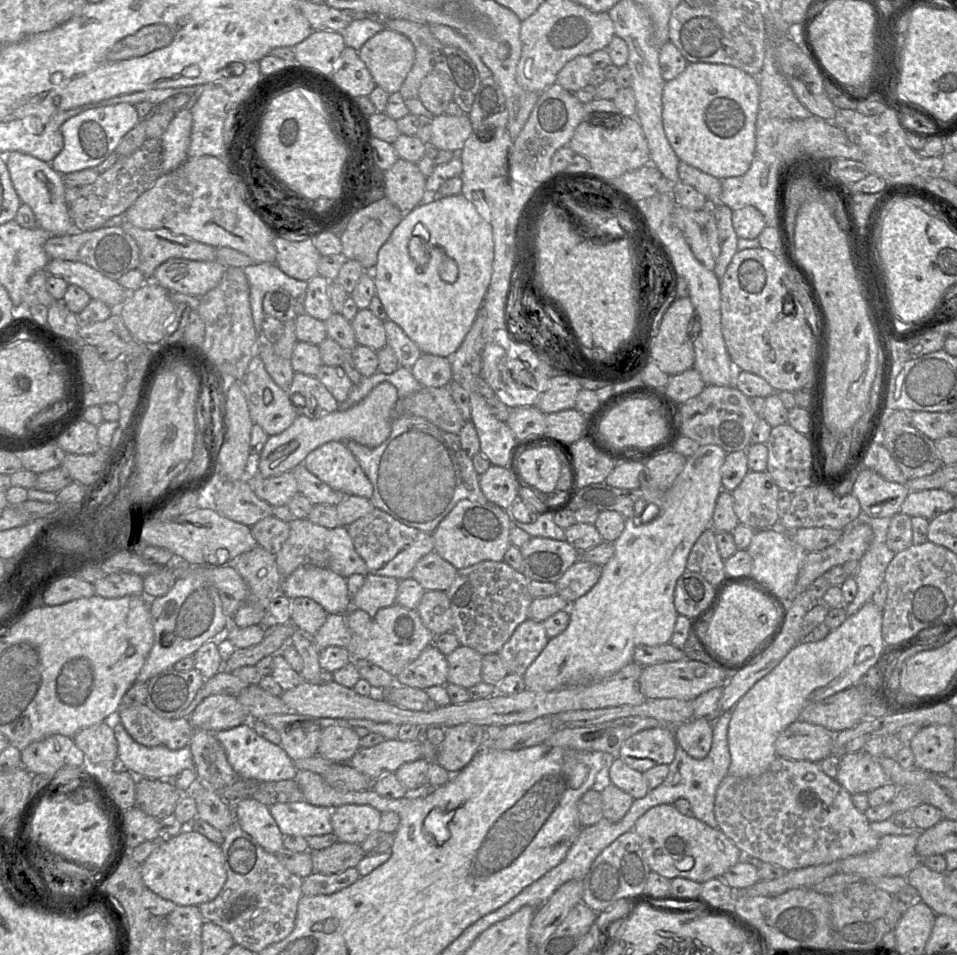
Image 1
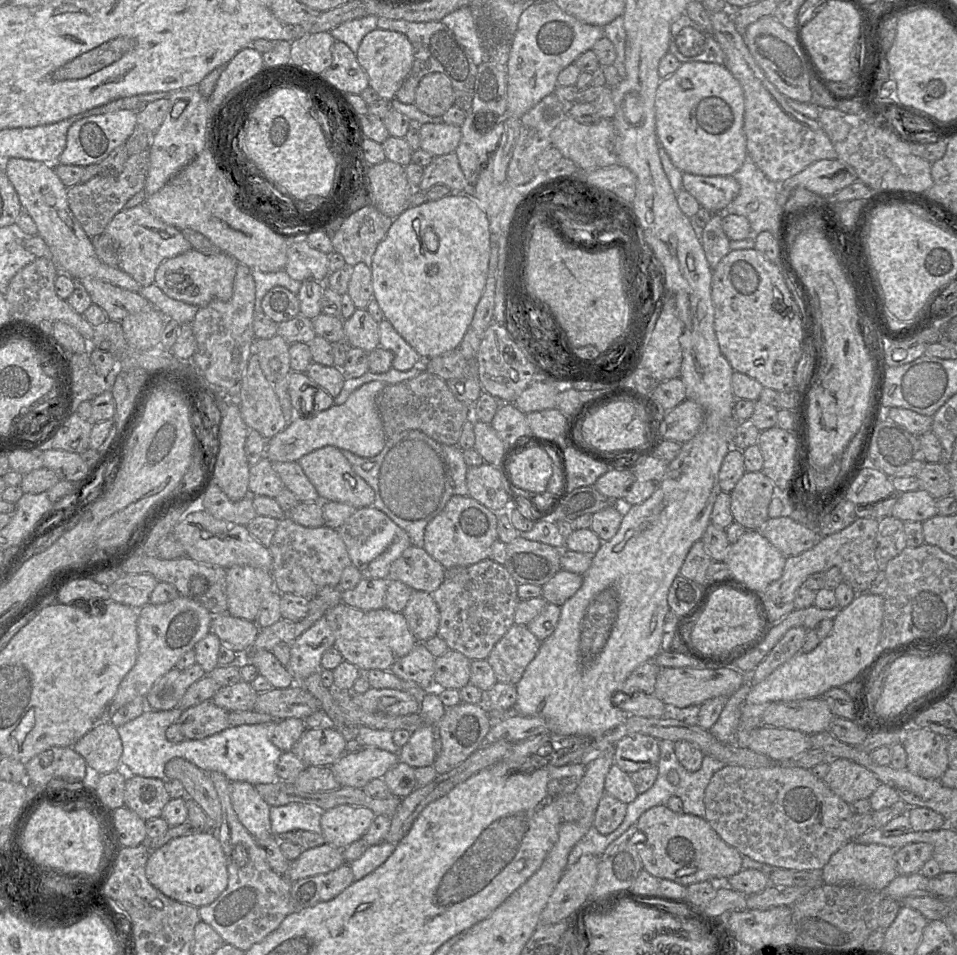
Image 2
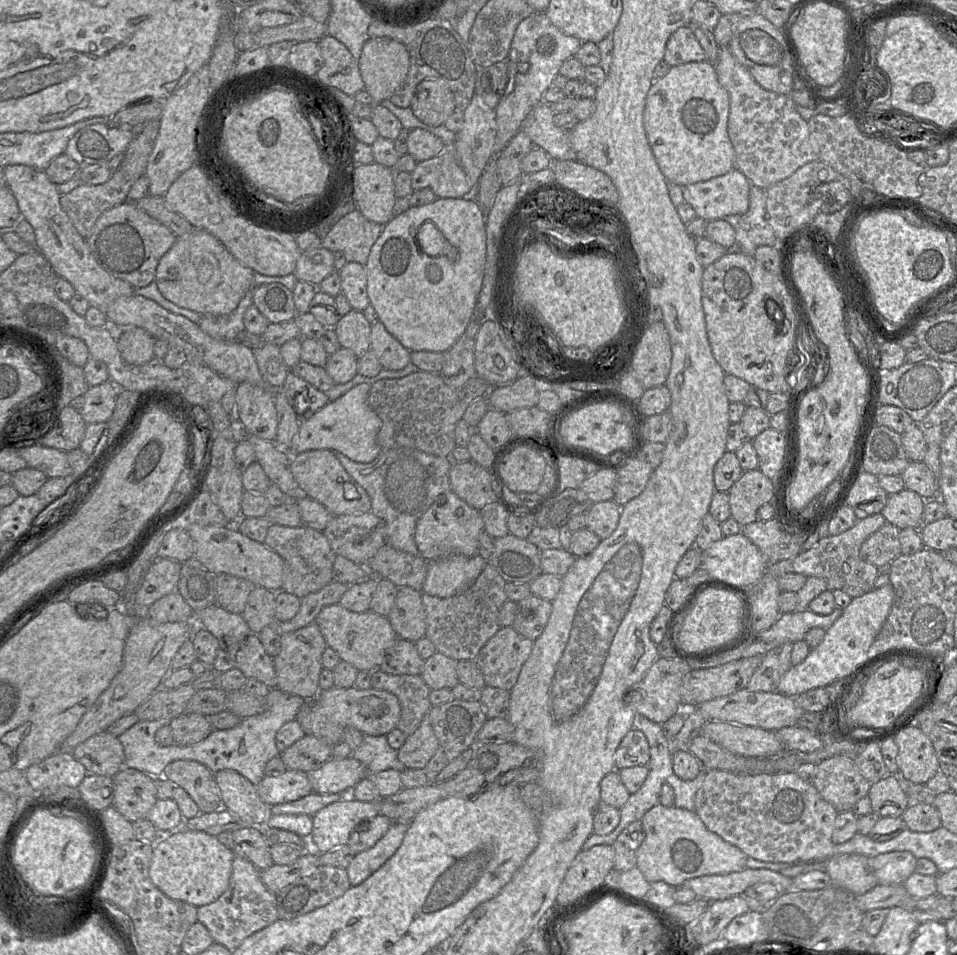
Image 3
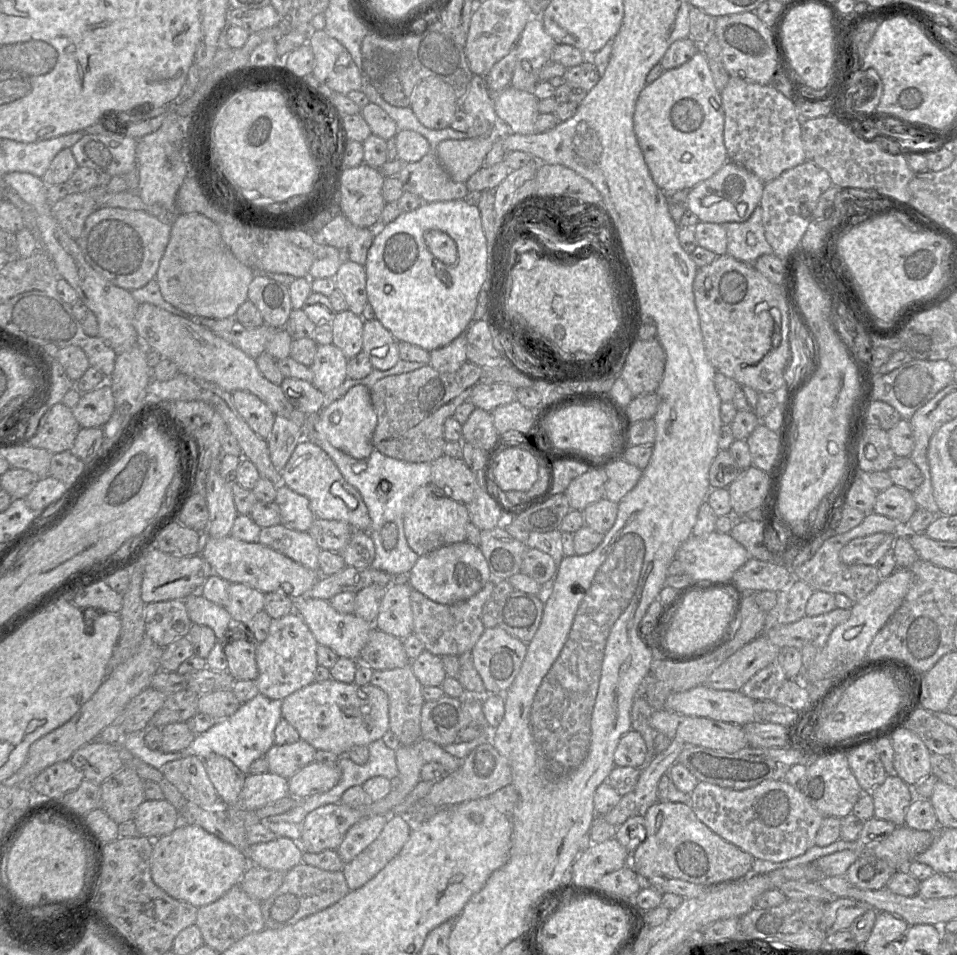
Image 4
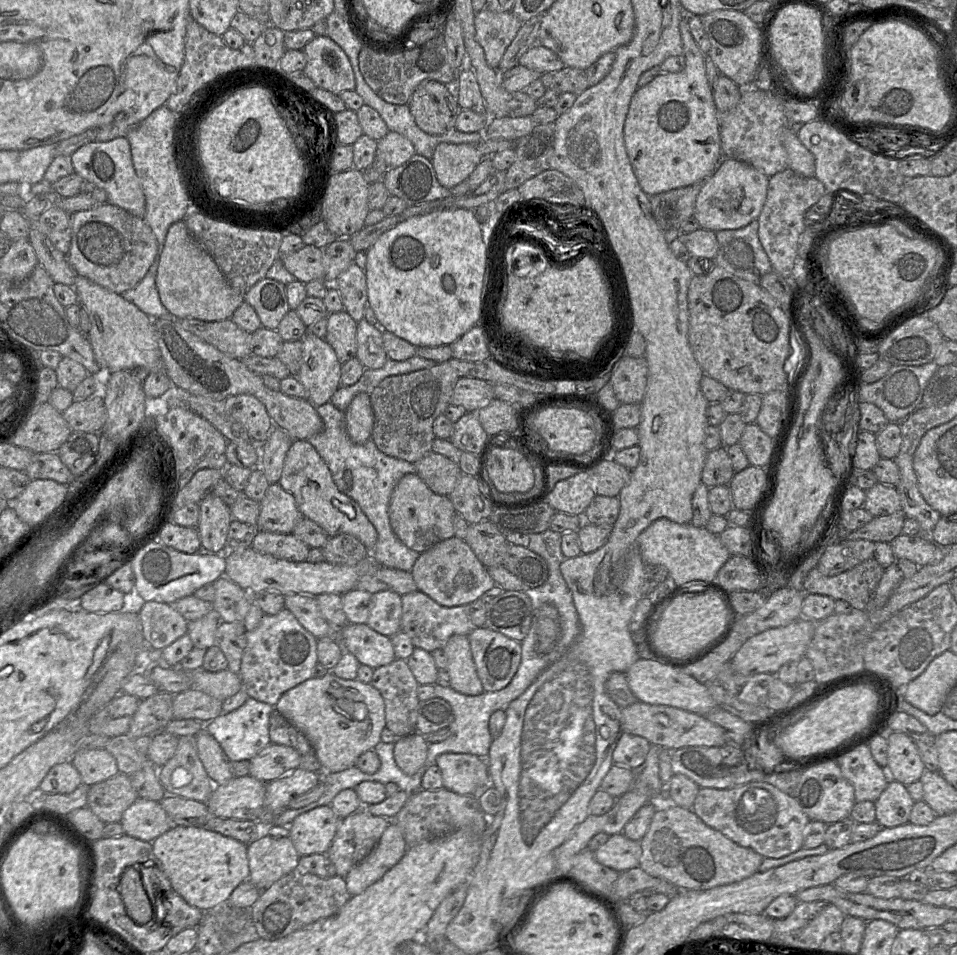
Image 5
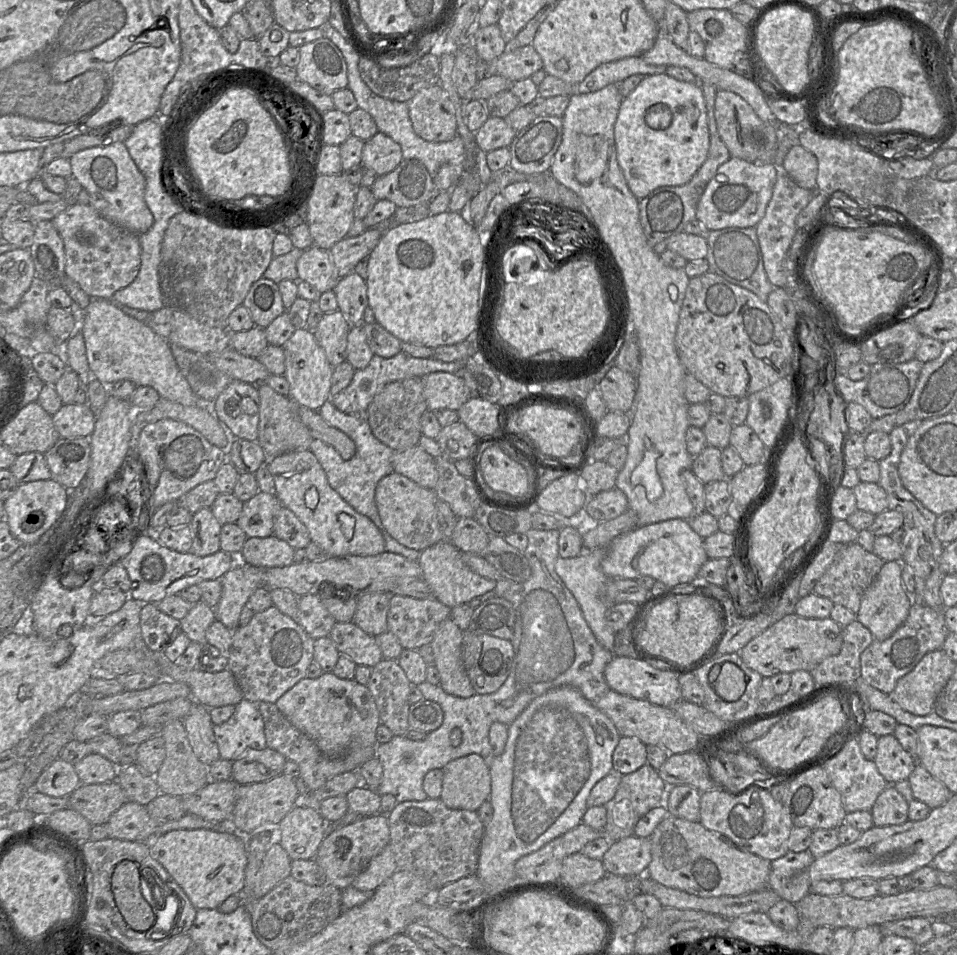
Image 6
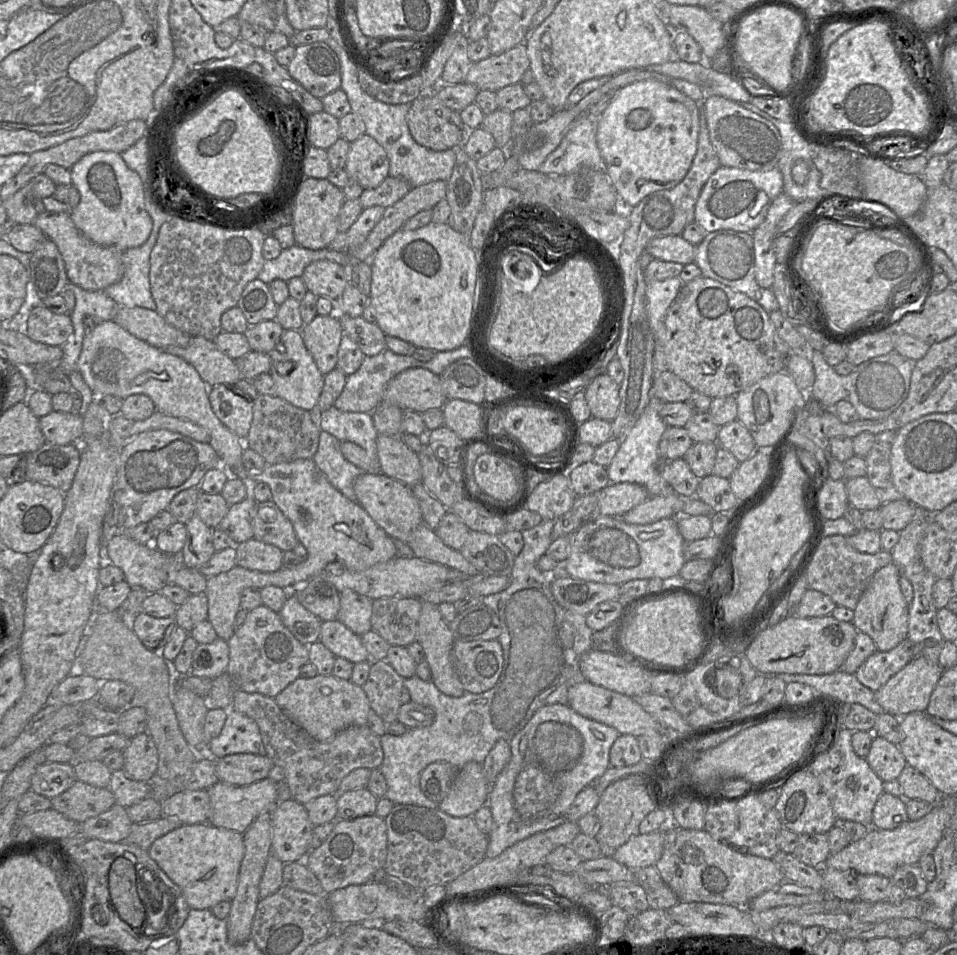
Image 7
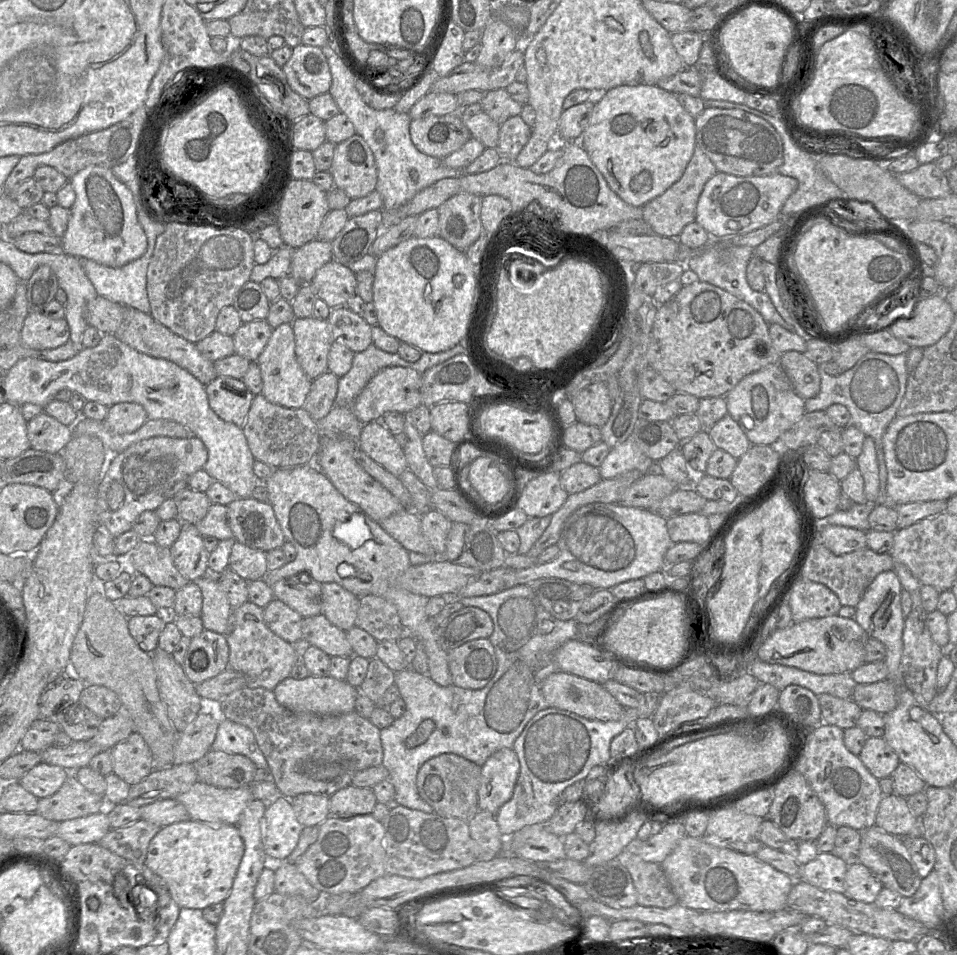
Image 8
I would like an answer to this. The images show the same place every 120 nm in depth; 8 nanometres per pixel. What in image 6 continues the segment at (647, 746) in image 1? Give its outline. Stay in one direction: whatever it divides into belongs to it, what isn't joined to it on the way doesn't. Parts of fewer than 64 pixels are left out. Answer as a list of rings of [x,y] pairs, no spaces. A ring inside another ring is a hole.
[[[621,736],[612,755],[613,771],[626,775],[646,763],[646,745],[636,737]]]

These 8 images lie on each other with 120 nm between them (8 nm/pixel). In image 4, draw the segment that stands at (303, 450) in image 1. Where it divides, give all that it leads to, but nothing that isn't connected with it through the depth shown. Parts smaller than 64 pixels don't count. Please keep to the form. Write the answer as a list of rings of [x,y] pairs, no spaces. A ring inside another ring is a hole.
[[[355,385],[343,397],[327,402],[320,410],[315,432],[353,458],[364,459],[369,457],[374,449],[372,436],[376,426],[377,413],[371,401],[370,389],[365,385]]]

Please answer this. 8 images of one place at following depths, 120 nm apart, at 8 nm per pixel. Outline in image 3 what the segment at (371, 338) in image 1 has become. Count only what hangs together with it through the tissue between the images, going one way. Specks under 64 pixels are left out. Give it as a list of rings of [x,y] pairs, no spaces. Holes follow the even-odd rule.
[[[351,309],[340,317],[334,329],[341,347],[352,350],[358,357],[370,349],[371,323],[362,311]]]

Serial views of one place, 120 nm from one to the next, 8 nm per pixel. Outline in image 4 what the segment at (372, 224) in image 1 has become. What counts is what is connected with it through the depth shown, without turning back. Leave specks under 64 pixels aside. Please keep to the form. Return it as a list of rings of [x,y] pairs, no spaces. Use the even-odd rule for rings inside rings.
[[[339,214],[312,237],[315,246],[347,248],[349,260],[364,266],[374,235],[374,229],[355,226],[343,214]]]

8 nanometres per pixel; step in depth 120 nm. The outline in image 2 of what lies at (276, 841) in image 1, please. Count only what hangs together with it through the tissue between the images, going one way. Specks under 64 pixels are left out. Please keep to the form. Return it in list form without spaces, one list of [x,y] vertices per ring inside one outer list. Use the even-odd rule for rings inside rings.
[[[232,781],[230,795],[233,809],[247,831],[257,840],[272,835],[270,805],[248,782]]]

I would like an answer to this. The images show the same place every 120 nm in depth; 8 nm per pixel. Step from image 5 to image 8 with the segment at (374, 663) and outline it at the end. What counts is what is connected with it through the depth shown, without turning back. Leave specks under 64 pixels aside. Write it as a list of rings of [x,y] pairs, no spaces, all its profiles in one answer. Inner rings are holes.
[[[324,615],[304,617],[301,628],[303,641],[319,648],[330,657],[354,655],[346,632],[333,625]]]

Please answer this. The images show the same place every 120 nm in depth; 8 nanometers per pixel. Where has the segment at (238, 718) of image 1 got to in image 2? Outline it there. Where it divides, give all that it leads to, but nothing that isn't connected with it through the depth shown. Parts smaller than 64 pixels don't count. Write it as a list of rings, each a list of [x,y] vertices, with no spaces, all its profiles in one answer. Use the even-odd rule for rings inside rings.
[[[211,699],[184,710],[175,723],[185,739],[203,739],[230,727],[228,714]]]

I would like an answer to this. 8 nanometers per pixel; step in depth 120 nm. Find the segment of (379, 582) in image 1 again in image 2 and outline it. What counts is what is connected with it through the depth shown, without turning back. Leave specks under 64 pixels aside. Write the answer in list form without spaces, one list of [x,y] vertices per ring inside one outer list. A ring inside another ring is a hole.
[[[362,578],[353,589],[341,593],[341,602],[363,611],[382,609],[387,586],[388,579]]]

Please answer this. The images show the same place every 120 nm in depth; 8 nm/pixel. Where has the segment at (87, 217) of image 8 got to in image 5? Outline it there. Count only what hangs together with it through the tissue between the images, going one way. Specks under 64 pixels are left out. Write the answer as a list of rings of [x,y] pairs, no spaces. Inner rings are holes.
[[[125,136],[84,144],[71,155],[71,161],[76,174],[105,190],[108,196],[106,203],[118,206],[134,216],[144,217],[145,196],[132,163],[130,143]]]

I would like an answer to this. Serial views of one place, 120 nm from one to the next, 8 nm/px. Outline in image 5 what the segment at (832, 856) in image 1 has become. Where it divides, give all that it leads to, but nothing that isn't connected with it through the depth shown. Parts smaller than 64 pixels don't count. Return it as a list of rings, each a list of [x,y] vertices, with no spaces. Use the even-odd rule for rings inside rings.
[[[750,782],[731,789],[700,788],[692,810],[707,826],[721,832],[734,843],[771,859],[783,858],[800,850],[803,845],[803,830],[810,822],[793,797],[768,782]]]

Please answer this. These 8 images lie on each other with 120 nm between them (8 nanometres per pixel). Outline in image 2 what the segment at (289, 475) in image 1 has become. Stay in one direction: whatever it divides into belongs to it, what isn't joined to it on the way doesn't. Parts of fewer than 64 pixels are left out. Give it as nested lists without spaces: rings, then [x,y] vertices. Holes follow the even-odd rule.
[[[267,457],[250,466],[248,490],[252,496],[275,498],[285,488],[279,475],[273,470],[272,462]]]

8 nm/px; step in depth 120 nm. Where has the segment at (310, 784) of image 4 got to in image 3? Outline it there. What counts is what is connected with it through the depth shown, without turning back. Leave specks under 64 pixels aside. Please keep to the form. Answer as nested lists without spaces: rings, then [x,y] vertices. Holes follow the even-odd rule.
[[[330,758],[320,767],[308,772],[313,792],[345,794],[367,777],[365,766],[353,758]]]

